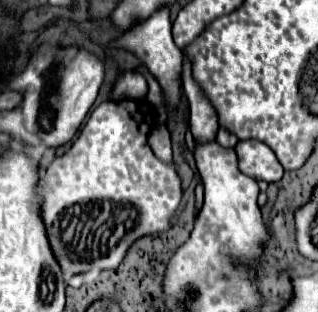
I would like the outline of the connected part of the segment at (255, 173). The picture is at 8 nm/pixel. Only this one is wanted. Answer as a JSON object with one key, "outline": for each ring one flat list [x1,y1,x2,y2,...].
{"outline":[[256,140,239,141,235,146,238,166,242,173,254,180,278,182,284,174,276,154,262,142]]}

